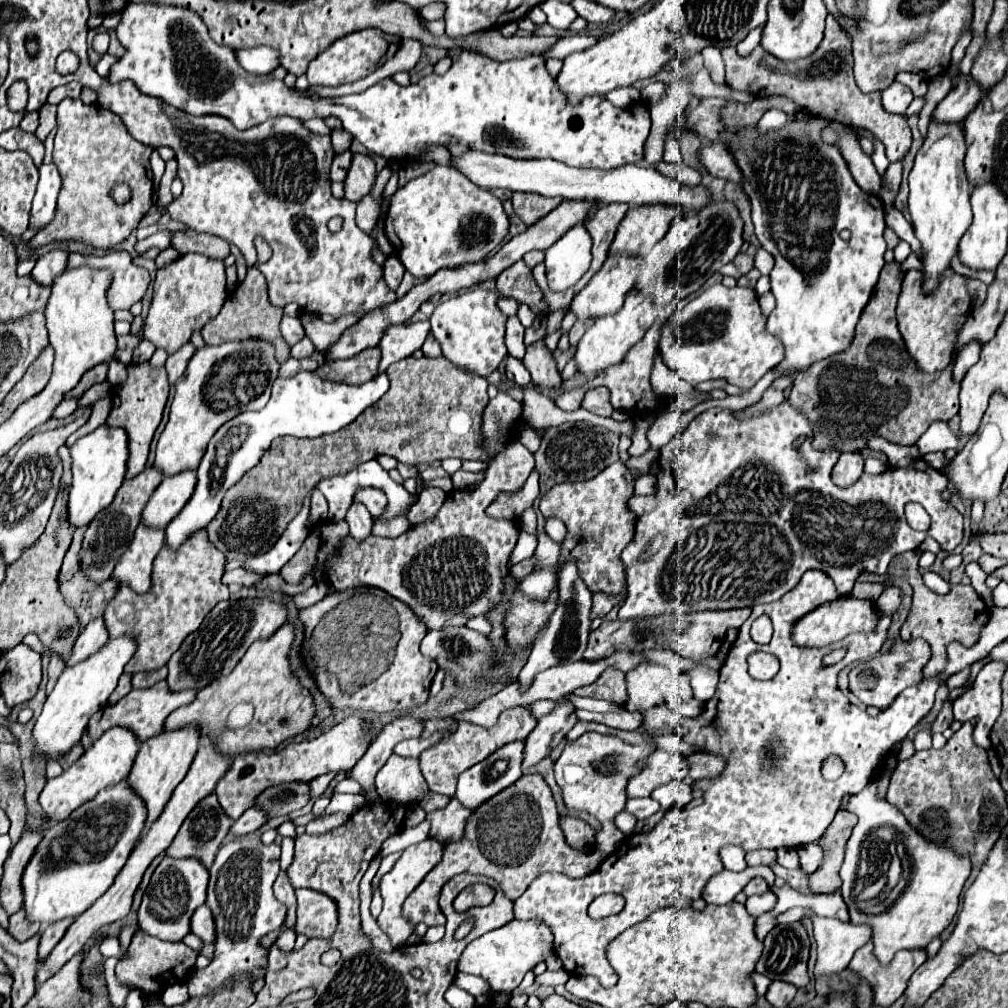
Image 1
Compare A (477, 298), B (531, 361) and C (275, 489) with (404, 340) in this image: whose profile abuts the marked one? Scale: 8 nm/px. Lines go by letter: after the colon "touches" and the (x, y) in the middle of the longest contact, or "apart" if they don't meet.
A: touches (429, 325)
B: apart
C: touches (398, 361)

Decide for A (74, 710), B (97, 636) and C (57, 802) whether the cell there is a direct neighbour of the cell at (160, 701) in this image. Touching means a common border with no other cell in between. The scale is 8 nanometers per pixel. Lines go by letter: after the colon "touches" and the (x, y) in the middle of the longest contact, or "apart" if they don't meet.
A: touches (93, 714)
B: apart
C: touches (121, 727)

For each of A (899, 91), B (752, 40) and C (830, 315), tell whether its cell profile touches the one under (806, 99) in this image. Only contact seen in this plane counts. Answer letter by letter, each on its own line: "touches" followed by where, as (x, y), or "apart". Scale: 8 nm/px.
A: touches (887, 109)
B: touches (748, 53)
C: touches (820, 117)

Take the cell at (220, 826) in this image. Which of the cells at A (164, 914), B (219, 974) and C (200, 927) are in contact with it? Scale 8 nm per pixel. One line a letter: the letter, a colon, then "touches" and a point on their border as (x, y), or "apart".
A: touches (189, 856)
B: touches (215, 856)
C: apart

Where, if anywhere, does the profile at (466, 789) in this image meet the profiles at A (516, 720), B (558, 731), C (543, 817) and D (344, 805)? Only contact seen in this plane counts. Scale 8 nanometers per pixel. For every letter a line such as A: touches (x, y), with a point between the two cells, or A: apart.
A: touches (481, 761)
B: touches (522, 757)
C: touches (497, 793)
D: apart

